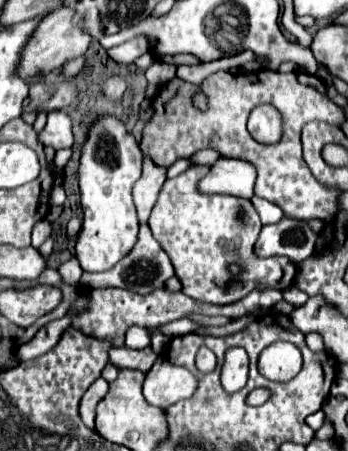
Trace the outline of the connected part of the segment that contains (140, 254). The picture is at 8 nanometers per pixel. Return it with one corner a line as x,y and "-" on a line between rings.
140,225
140,233
138,233
138,243
134,245
132,253
128,253
128,257
124,257
124,261
120,261
116,267
112,267
106,273
82,273
80,283
84,287
124,287
128,291
140,293
140,295
148,295
156,289
164,289
164,283
174,275
174,267
170,263
170,257
166,255
166,251
160,247
160,243
154,239
154,235
150,233
148,225

